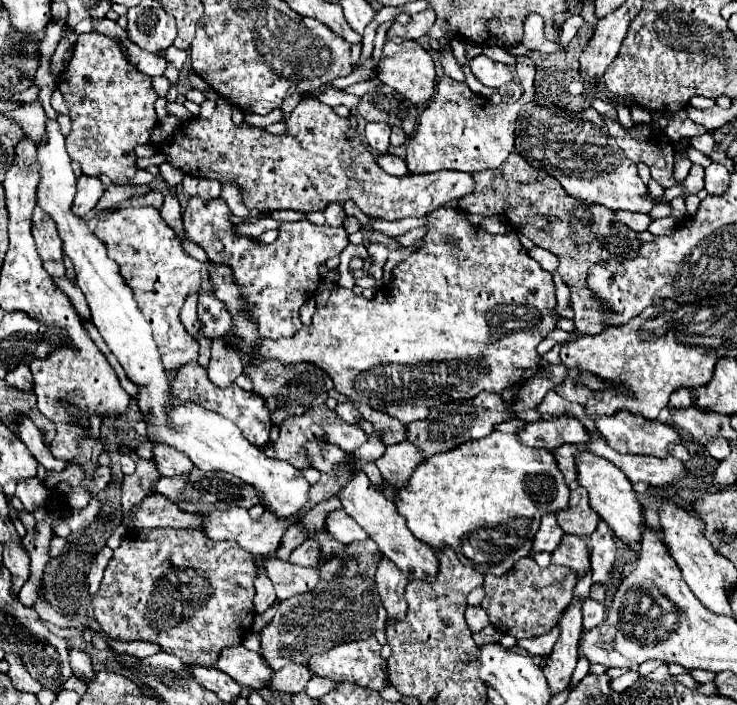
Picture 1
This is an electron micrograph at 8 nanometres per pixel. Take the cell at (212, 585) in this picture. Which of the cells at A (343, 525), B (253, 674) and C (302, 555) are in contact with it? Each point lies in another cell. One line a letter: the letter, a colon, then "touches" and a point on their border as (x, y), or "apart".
A: apart
B: touches (221, 650)
C: apart

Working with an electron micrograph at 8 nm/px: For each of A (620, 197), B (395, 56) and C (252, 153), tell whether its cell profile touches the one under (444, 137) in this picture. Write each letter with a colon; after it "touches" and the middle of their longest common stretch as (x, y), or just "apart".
A: touches (515, 127)
B: touches (433, 93)
C: touches (441, 170)

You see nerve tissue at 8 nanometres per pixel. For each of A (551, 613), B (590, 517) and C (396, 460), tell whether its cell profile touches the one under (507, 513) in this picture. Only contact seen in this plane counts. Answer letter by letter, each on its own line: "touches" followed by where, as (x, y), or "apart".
A: touches (507, 570)
B: touches (568, 501)
C: touches (410, 476)

